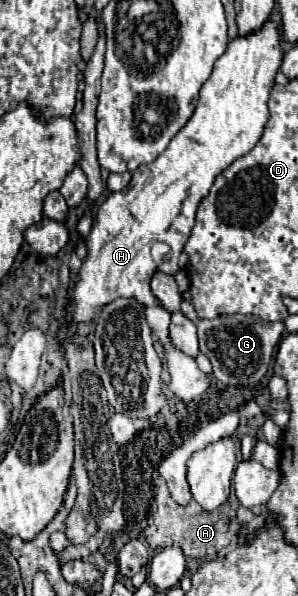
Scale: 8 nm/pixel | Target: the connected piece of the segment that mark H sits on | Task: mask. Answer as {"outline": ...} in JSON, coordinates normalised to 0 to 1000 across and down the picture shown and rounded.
{"outline":[[[893,35],[893,42],[866,55],[779,65],[765,72],[758,89],[725,102],[705,136],[691,136],[691,143],[671,149],[671,166],[638,203],[591,223],[591,230],[577,230],[550,257],[537,257],[510,273],[470,277],[443,290],[443,304],[423,317],[369,324],[349,334],[349,341],[322,354],[309,388],[289,398],[295,428],[262,455],[262,471],[242,485],[242,498],[228,502],[208,522],[201,555],[188,562],[201,579],[221,579],[228,565],[262,559],[255,549],[262,542],[302,542],[389,498],[470,498],[470,502],[483,498],[490,515],[523,512],[523,498],[503,488],[510,461],[523,455],[557,455],[584,461],[601,453],[597,431],[651,381],[658,351],[671,337],[698,327],[725,294],[745,290],[779,270],[826,260],[866,240],[866,230],[879,227],[879,216],[899,203],[893,169],[919,139],[919,126],[940,116],[940,106],[946,106],[946,82],[940,82],[940,52],[926,39]]]}

